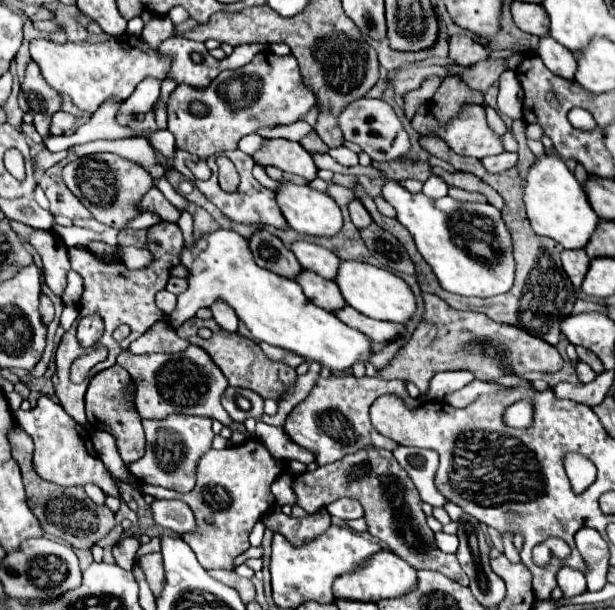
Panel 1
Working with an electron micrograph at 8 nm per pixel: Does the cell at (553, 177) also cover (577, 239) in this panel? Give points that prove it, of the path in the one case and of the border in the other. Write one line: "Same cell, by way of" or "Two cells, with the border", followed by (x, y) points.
Same cell, by way of (568, 206)

